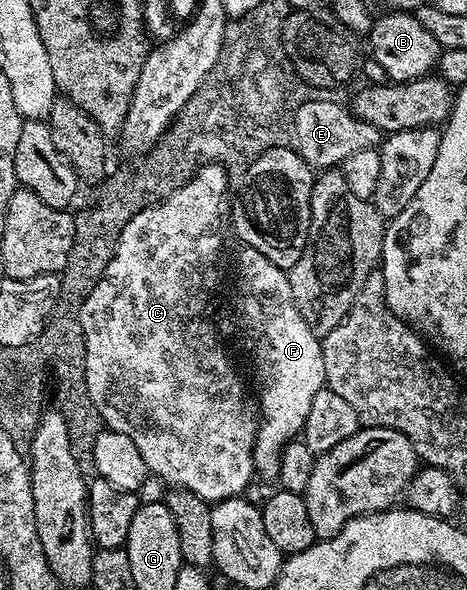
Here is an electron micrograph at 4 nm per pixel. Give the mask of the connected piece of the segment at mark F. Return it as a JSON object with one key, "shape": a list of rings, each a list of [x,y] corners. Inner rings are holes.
{"shape":[[[248,247],[237,253],[237,317],[249,336],[257,377],[261,380],[257,448],[253,454],[253,472],[262,482],[278,480],[281,450],[305,428],[311,399],[326,388],[321,338],[303,323],[286,270],[275,267],[271,259]]]}

